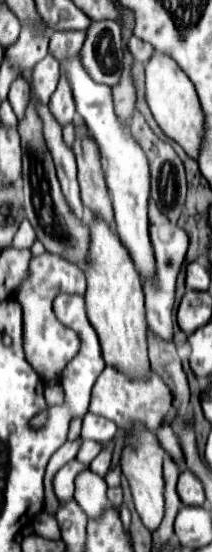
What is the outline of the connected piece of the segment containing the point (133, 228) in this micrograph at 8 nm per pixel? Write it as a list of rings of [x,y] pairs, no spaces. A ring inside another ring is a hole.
[[[78,56],[64,60],[62,70],[68,74],[68,80],[72,86],[72,94],[76,100],[76,112],[84,118],[92,138],[96,140],[102,152],[106,184],[108,184],[110,198],[114,204],[114,214],[116,214],[118,238],[122,240],[122,244],[126,244],[126,250],[130,252],[130,258],[134,260],[134,266],[138,268],[140,278],[146,280],[146,276],[154,276],[154,250],[152,250],[150,236],[148,236],[148,192],[150,192],[148,160],[142,148],[132,138],[130,130],[118,122],[110,88],[96,84],[88,76],[88,72],[82,68]]]

